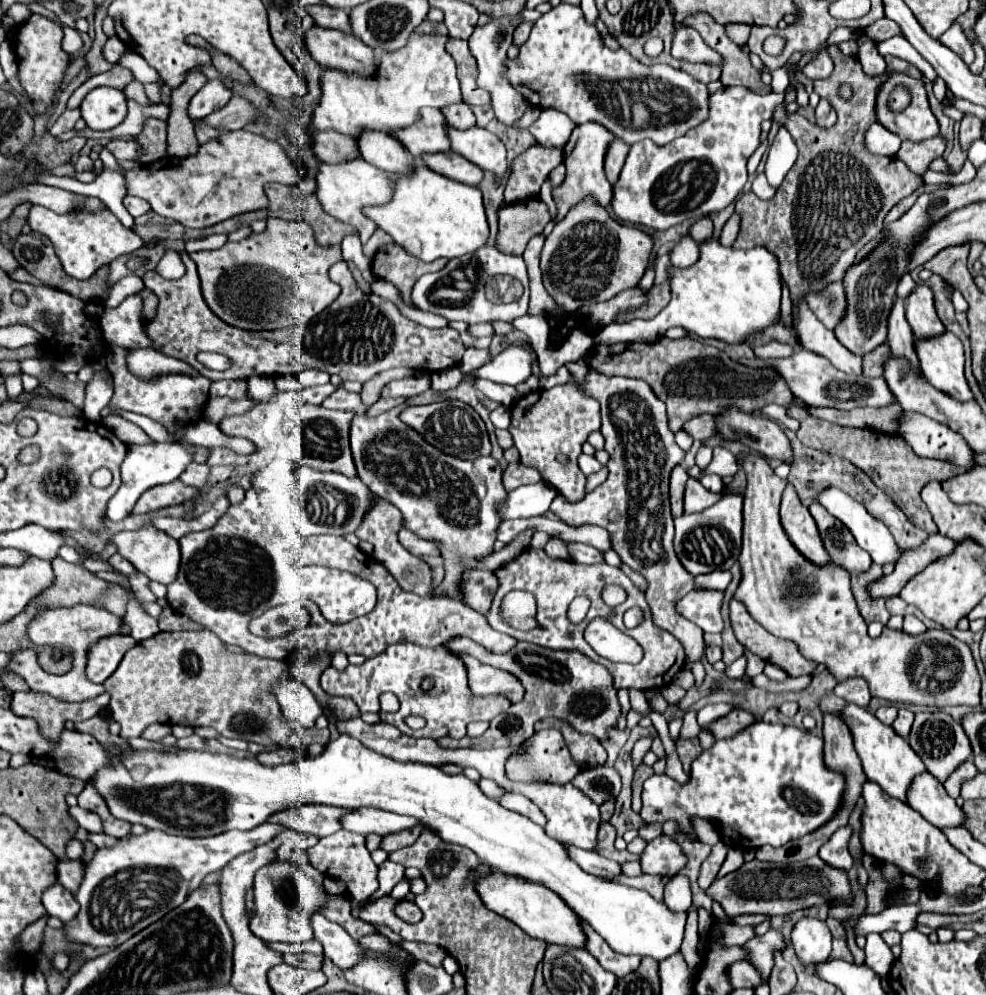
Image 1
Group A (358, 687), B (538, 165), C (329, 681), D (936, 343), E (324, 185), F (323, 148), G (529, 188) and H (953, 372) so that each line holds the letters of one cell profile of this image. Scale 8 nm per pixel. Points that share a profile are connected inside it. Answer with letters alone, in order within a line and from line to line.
A C
B G
D H
E
F

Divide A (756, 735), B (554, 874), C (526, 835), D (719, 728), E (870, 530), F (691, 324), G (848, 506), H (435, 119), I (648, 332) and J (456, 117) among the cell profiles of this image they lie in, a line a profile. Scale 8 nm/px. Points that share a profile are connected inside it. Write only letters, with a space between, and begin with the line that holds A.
A
B C
D
E G
F I
H
J

